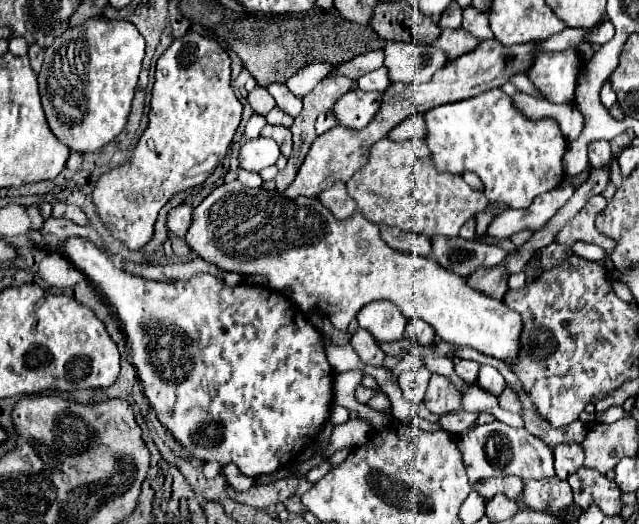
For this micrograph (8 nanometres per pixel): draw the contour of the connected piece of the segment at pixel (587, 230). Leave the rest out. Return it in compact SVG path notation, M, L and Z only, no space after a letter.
M599 194L595 198L591 198L585 208L575 216L571 218L571 222L565 224L565 230L561 230L557 234L557 242L559 244L565 244L565 246L573 246L575 242L589 242L589 244L597 244L605 250L607 256L613 254L613 248L615 248L615 240L613 238L607 238L603 232L599 232L595 228L595 216L607 206L607 200Z

